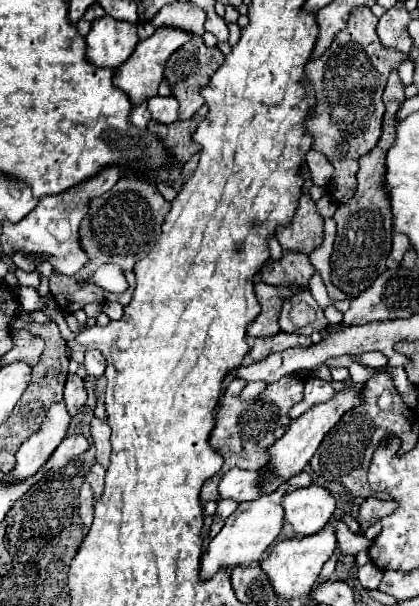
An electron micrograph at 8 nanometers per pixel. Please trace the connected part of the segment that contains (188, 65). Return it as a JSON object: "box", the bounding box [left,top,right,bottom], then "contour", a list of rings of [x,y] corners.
{"box":[164,37,224,121],"contour":[[[192,37],[186,45],[182,45],[178,51],[174,51],[174,55],[170,55],[170,59],[166,61],[164,79],[172,87],[172,97],[176,97],[178,103],[180,103],[180,107],[178,107],[178,119],[180,121],[190,119],[204,105],[204,99],[200,95],[200,89],[206,87],[206,83],[210,81],[210,77],[216,73],[216,69],[222,63],[224,63],[222,51],[218,47],[208,49],[204,45],[202,37]]]}

